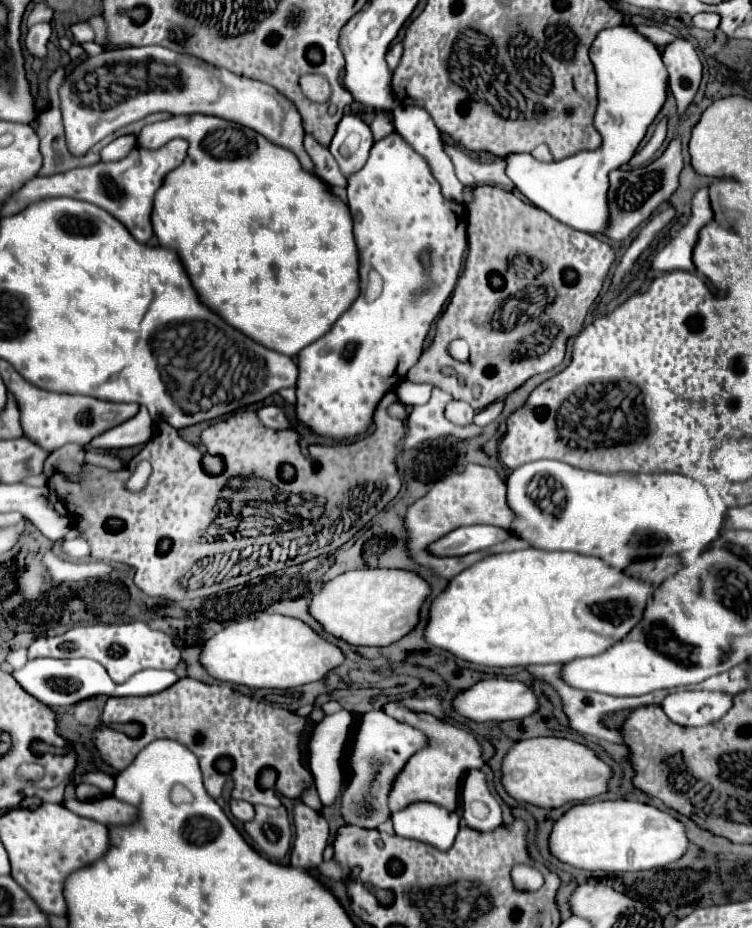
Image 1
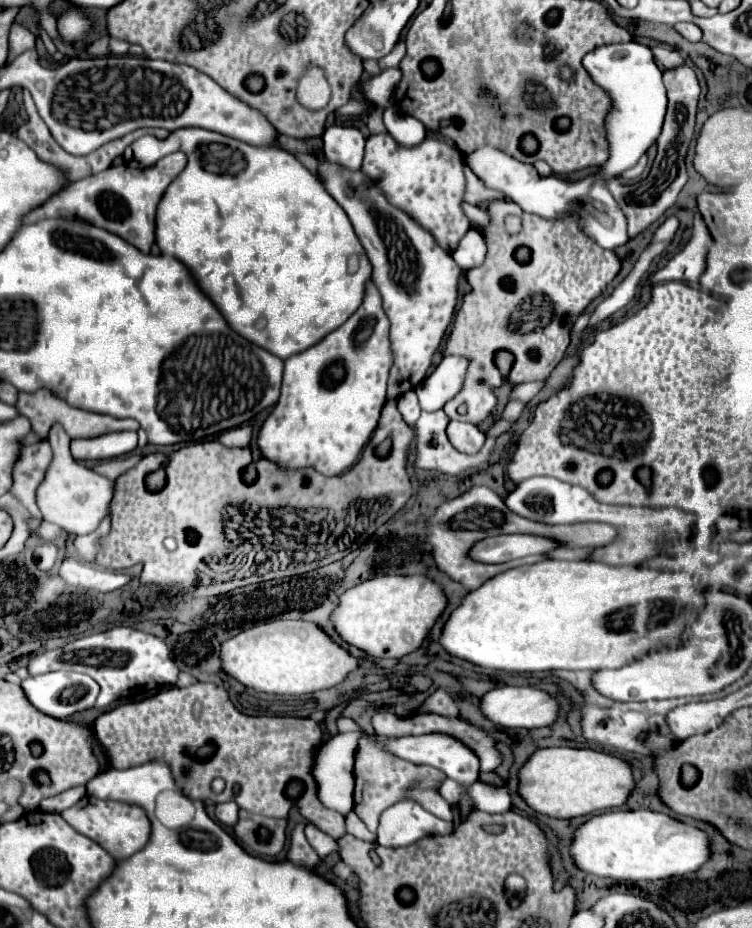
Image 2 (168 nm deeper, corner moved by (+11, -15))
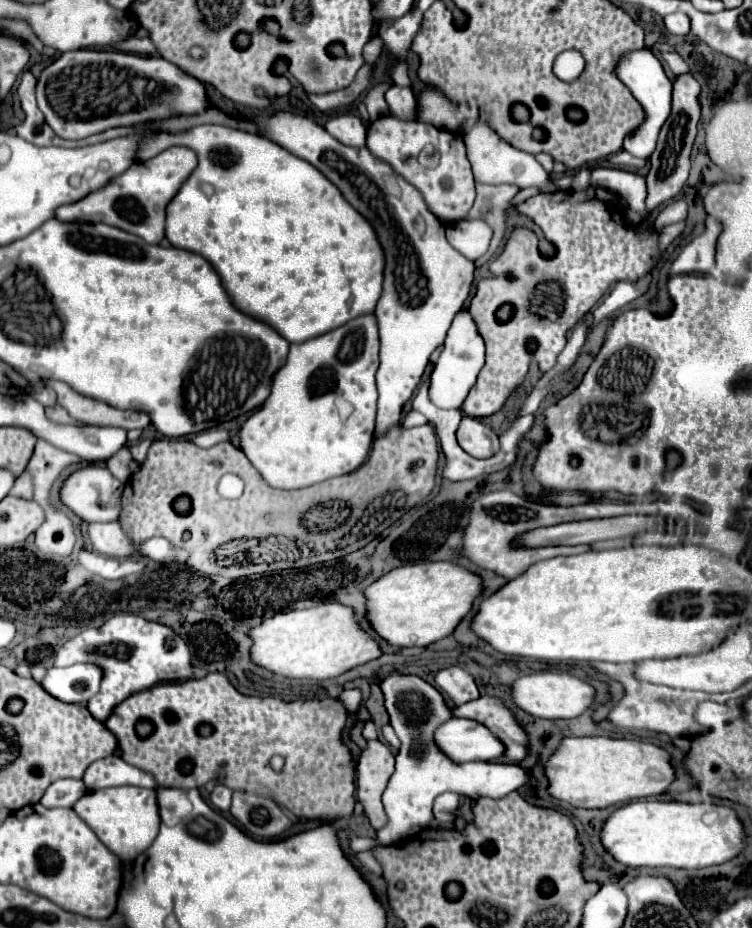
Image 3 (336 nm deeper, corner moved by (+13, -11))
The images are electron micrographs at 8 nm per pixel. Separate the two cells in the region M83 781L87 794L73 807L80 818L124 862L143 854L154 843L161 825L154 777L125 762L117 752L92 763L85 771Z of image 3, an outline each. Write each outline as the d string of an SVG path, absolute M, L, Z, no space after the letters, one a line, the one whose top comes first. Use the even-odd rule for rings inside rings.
M118 752L92 763L85 771L83 781L87 791L116 786L157 789L156 781L151 774L128 764Z
M116 786L87 791L73 809L92 828L98 839L124 862L143 854L154 843L161 825L156 789L139 786Z

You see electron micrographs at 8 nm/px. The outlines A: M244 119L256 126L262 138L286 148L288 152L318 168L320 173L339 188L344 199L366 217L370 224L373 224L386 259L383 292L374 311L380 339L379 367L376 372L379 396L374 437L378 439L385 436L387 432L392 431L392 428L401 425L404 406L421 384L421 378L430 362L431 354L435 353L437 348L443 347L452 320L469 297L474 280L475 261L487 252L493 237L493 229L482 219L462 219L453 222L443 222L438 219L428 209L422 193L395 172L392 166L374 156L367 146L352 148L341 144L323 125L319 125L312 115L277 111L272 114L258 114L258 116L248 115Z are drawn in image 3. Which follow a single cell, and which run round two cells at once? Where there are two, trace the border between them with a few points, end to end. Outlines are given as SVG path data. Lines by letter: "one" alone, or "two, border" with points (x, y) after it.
A: two, border (446, 222), (444, 227), (446, 240), (455, 249), (474, 261)

